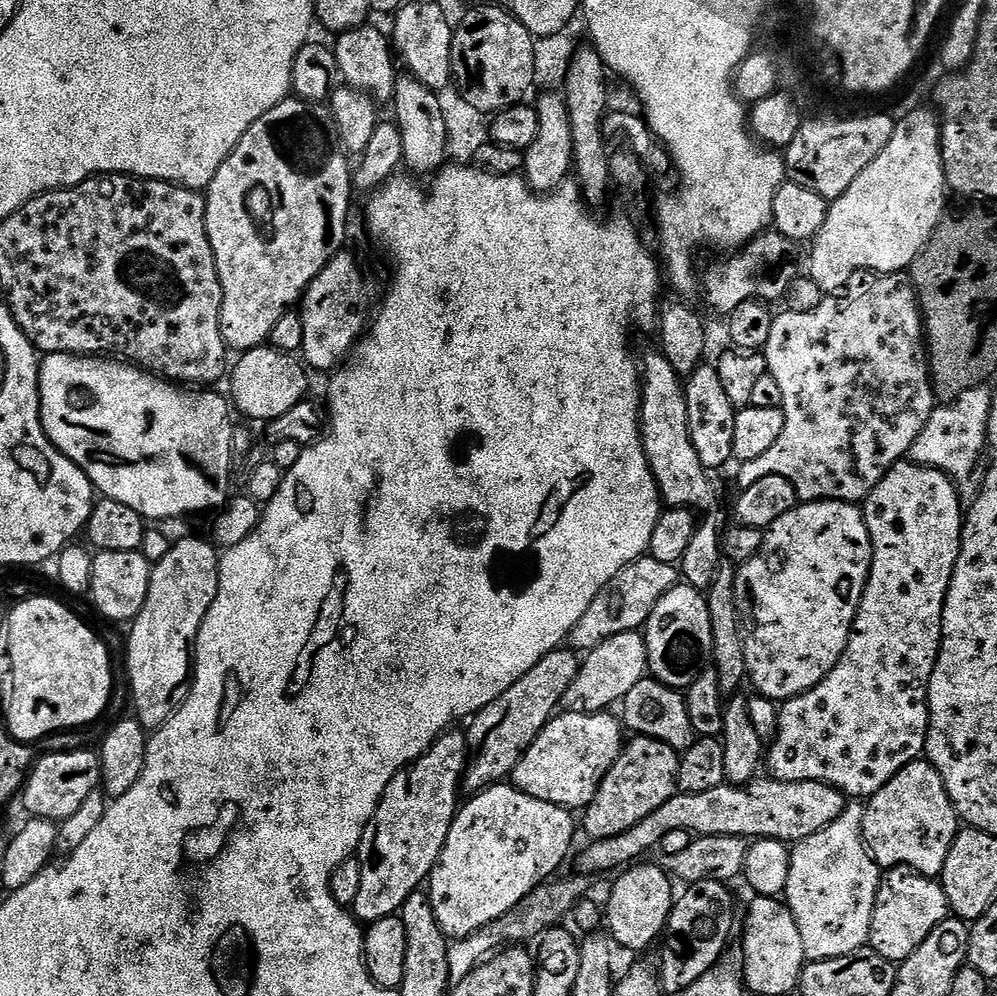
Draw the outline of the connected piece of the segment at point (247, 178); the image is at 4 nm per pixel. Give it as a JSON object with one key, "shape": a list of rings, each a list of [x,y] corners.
{"shape":[[[289,98],[278,102],[238,142],[238,146],[222,162],[218,174],[208,183],[206,189],[206,234],[210,238],[210,246],[214,250],[214,258],[218,266],[218,278],[222,286],[222,310],[220,311],[220,329],[225,345],[229,349],[237,348],[237,353],[243,354],[251,348],[259,348],[268,340],[270,330],[282,318],[284,312],[289,311],[303,297],[305,288],[319,272],[326,267],[345,247],[344,239],[348,236],[348,211],[352,208],[352,192],[354,193],[354,172],[348,169],[349,157],[340,143],[340,134],[336,126],[336,118],[332,115],[331,107],[327,103],[314,100]]]}

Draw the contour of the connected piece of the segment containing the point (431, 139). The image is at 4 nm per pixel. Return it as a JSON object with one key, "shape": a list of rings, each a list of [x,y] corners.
{"shape":[[[400,74],[396,77],[390,107],[396,111],[394,123],[400,128],[402,150],[404,151],[403,167],[417,177],[428,175],[431,177],[439,172],[446,162],[448,136],[437,93],[422,82],[415,80],[412,75]]]}

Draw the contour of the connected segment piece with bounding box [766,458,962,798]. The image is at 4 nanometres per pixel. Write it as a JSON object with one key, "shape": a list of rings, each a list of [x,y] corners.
{"shape":[[[905,458],[896,464],[878,486],[862,501],[862,511],[866,530],[870,534],[872,543],[872,569],[866,582],[866,590],[862,594],[862,602],[858,606],[856,621],[852,627],[852,637],[848,639],[848,648],[842,654],[842,658],[806,694],[795,696],[793,700],[783,701],[780,708],[780,718],[778,720],[778,730],[776,739],[771,741],[770,747],[766,752],[766,768],[777,780],[786,782],[803,782],[803,780],[817,780],[823,784],[834,786],[838,791],[843,792],[848,798],[867,798],[872,796],[898,770],[902,770],[910,761],[917,759],[924,752],[924,743],[928,737],[928,683],[932,677],[932,671],[936,665],[936,659],[940,653],[940,639],[942,638],[942,614],[944,613],[944,603],[948,587],[954,574],[956,559],[960,553],[960,538],[962,535],[962,501],[959,491],[950,477],[945,472],[939,472],[936,468],[927,468],[921,464],[913,464],[911,459]]]}

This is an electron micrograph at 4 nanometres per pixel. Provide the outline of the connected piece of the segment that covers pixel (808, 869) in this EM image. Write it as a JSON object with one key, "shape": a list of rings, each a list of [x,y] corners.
{"shape":[[[852,802],[830,826],[810,834],[791,849],[790,878],[783,899],[798,922],[808,960],[829,960],[854,954],[868,944],[876,891],[882,869],[864,842],[864,804]]]}

